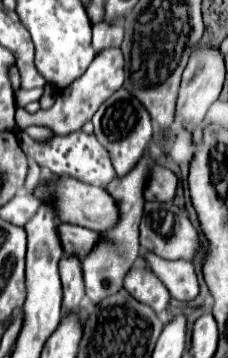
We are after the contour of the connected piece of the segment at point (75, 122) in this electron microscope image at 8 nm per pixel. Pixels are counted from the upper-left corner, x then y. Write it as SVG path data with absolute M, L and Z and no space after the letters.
M120 46L104 48L96 54L96 58L92 60L92 64L88 66L88 70L84 72L82 78L78 78L70 88L66 88L58 94L58 98L50 110L38 110L36 114L30 114L24 108L18 108L16 110L16 122L22 130L26 126L36 124L36 126L50 128L54 134L76 132L84 126L84 122L88 122L94 116L96 108L100 108L100 104L104 100L108 100L118 88L122 88L122 82L124 82L124 56L120 52Z

